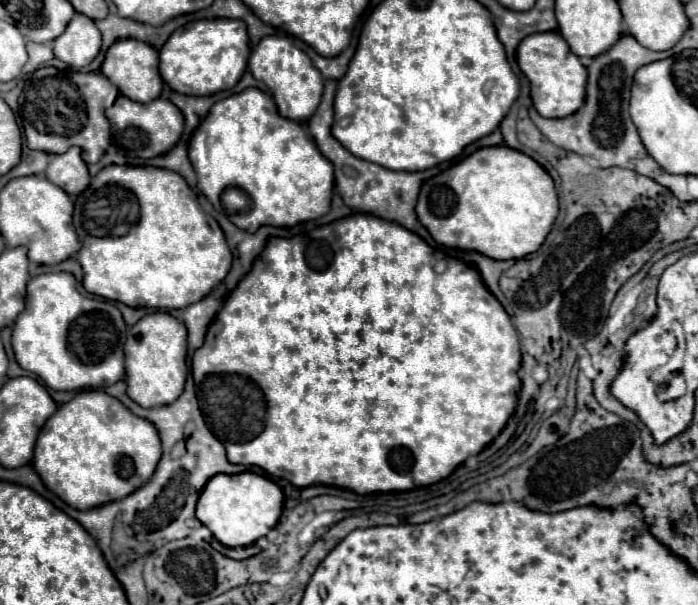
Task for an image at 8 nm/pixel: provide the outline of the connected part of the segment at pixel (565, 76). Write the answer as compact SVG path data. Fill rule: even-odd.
M557 31L547 33L533 33L519 43L517 49L517 63L525 77L531 81L531 99L539 115L559 119L569 117L575 113L585 101L585 85L587 85L587 69L571 53L567 41Z

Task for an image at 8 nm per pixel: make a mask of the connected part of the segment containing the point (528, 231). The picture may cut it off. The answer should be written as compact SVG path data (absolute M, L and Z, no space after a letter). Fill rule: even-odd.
M507 145L485 147L423 183L417 201L417 217L441 245L479 251L491 259L521 259L535 253L551 231L557 217L557 191L549 173L525 153Z

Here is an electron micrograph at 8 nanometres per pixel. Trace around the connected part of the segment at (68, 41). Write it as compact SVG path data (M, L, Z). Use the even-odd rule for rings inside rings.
M77 13L65 33L53 41L55 57L71 67L87 67L101 51L101 33L95 21Z

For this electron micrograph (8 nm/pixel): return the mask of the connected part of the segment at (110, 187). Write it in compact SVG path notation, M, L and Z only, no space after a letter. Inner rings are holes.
M109 165L105 169L101 169L89 189L77 199L77 205L81 205L77 209L77 215L75 215L75 231L81 239L81 251L77 253L77 259L83 267L83 287L87 293L93 293L93 295L99 295L99 297L105 297L105 299L113 299L113 301L119 301L119 303L125 303L129 307L153 307L153 309L183 309L187 305L193 305L197 301L201 301L219 281L225 279L225 275L229 273L231 269L231 261L233 261L233 255L227 247L227 241L221 233L221 243L219 243L219 223L211 217L207 217L203 213L203 209L199 207L197 203L197 195L191 191L191 187L185 183L185 179L181 175L177 175L175 171L169 171L169 169L159 169L159 167L127 167L127 165Z

